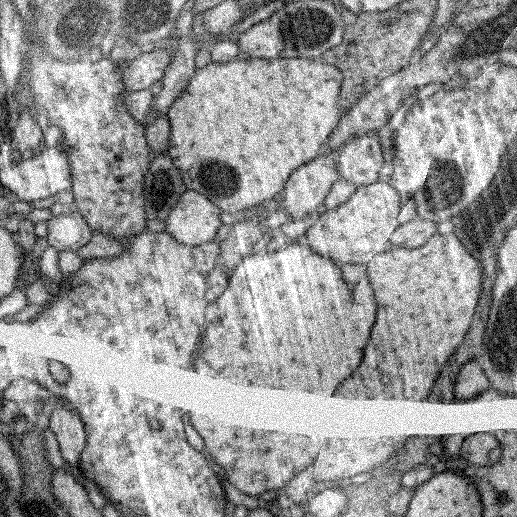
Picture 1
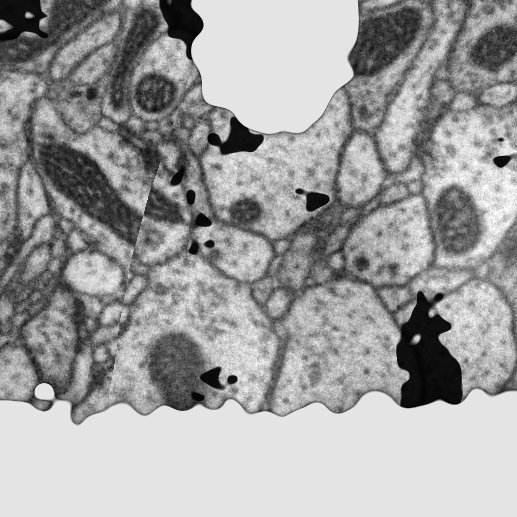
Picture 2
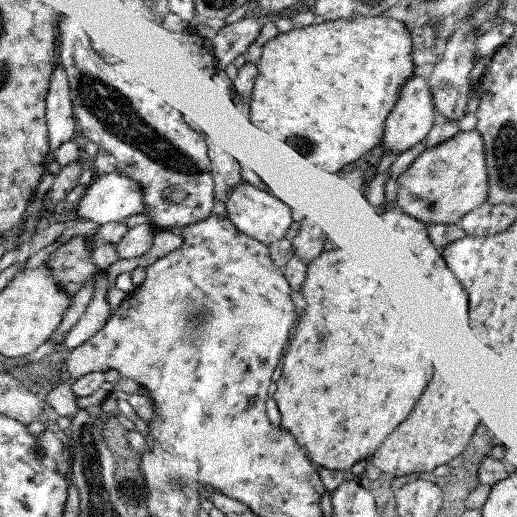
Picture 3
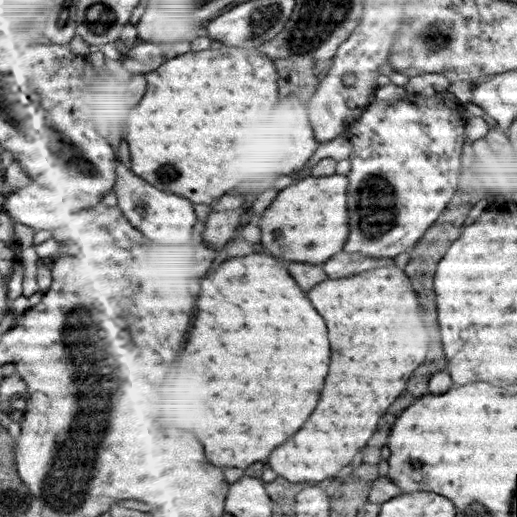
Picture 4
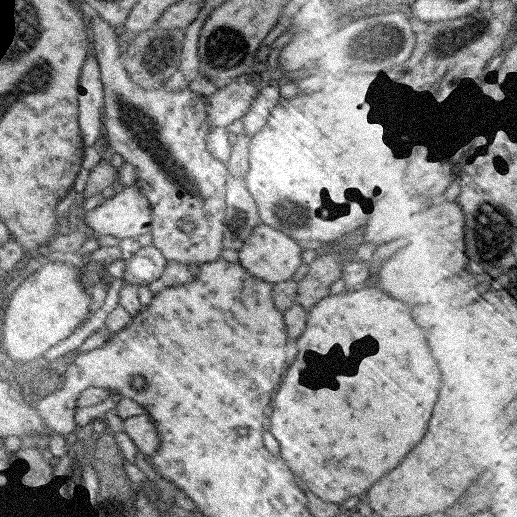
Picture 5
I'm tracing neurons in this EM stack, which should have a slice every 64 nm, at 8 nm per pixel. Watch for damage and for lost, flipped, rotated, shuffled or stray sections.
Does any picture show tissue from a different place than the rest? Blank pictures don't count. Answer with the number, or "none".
none

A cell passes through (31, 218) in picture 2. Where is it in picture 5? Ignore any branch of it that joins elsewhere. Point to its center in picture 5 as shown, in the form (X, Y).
(92, 101)

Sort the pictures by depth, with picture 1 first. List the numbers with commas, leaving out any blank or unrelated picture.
1, 5, 3, 2, 4

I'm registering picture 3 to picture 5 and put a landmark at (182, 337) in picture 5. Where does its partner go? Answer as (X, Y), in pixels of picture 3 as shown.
(181, 309)

